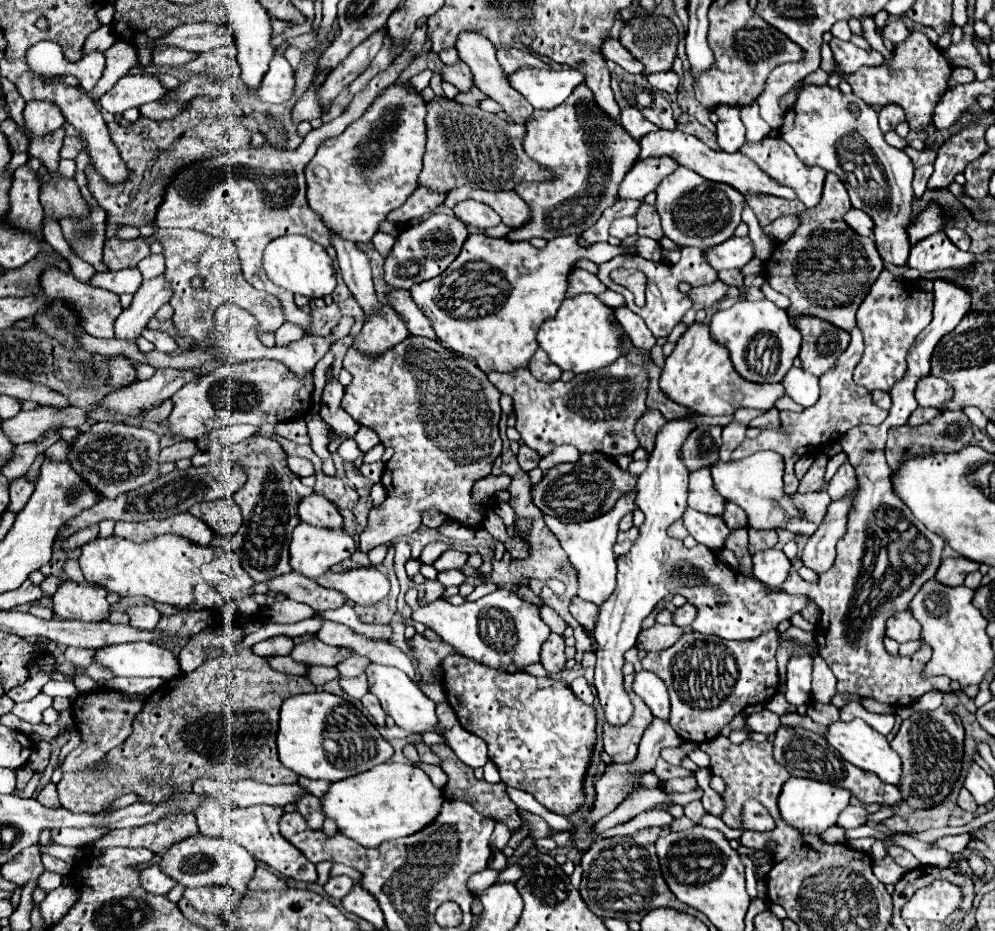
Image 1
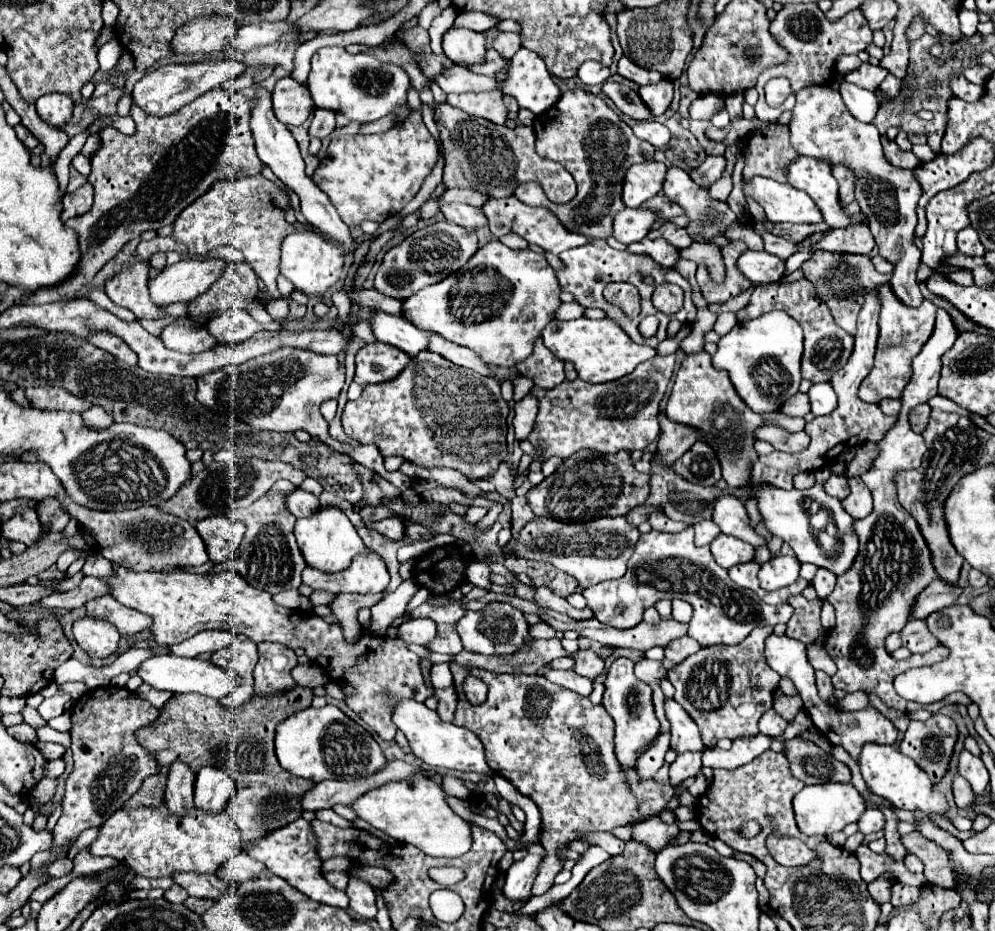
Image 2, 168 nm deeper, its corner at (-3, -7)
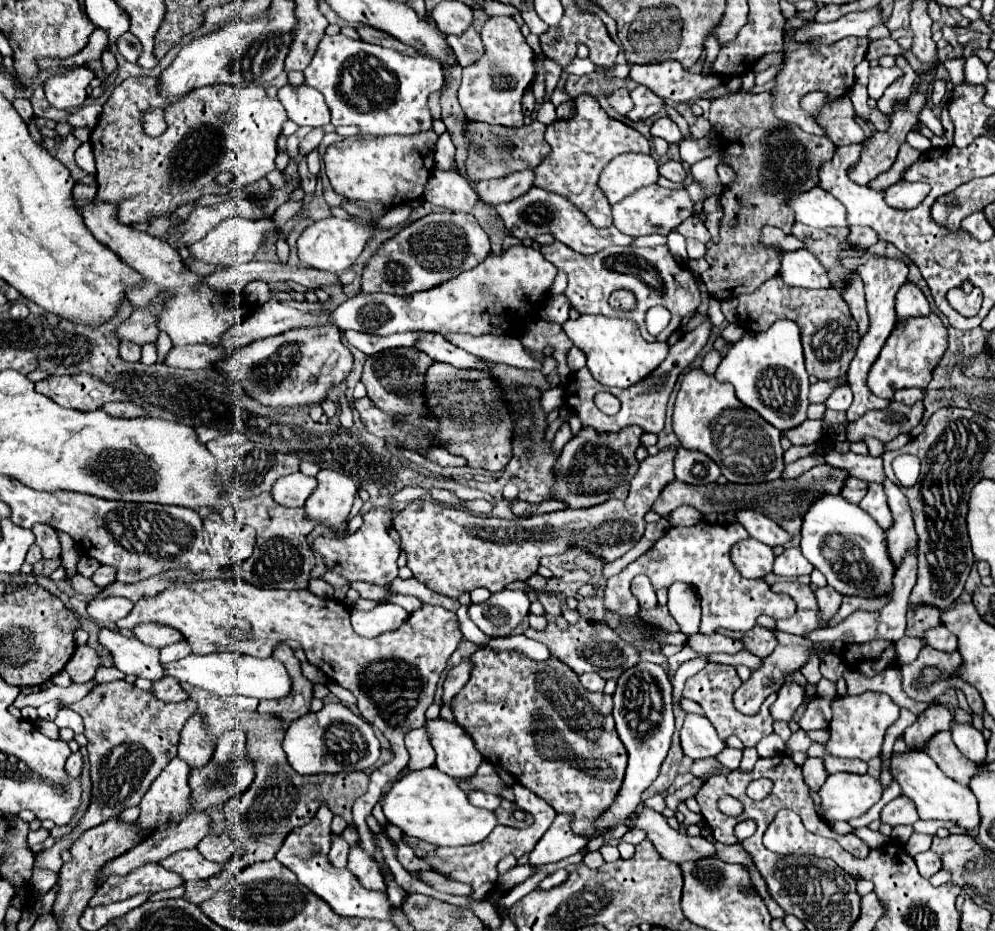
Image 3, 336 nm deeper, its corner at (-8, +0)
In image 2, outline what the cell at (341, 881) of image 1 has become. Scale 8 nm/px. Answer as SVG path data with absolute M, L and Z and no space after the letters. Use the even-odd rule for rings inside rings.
M325 871L323 875L325 875L325 879L327 879L329 883L333 883L333 887L337 887L337 889L341 889L341 891L347 887L349 875L347 875L345 871Z

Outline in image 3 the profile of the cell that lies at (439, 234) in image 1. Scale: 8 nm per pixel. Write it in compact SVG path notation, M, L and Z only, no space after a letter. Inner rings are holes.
M428 214L402 228L394 238L386 240L382 248L366 262L362 274L362 292L388 292L406 296L412 292L428 290L444 280L458 276L464 270L474 268L488 254L488 234L472 214Z

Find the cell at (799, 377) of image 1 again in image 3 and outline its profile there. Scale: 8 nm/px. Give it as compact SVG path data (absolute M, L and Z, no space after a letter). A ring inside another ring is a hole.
M840 384L834 388L834 392L826 398L826 408L830 410L848 410L848 406L852 404L852 392L850 392L850 386L846 384Z

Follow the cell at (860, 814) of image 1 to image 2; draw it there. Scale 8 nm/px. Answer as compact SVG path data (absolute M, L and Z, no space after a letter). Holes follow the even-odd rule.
M871 807L867 809L861 819L859 819L859 831L869 835L869 833L875 833L875 831L881 831L885 827L885 815L877 809L877 807Z

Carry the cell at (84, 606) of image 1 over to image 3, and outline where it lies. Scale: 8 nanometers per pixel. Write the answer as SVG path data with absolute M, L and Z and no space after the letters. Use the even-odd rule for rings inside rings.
M110 628L98 630L98 642L112 654L114 666L124 674L148 678L152 682L164 676L164 670L158 660L158 648L146 646L140 640L122 636L118 630Z

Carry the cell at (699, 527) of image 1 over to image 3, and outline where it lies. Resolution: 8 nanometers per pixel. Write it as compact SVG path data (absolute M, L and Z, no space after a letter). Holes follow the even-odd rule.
M754 538L740 540L738 544L734 544L730 554L734 566L744 578L760 578L772 570L772 548Z

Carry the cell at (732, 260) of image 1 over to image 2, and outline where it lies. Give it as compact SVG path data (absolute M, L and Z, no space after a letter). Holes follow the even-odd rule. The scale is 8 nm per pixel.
M745 251L739 257L739 271L753 283L779 283L785 277L785 259L767 251Z

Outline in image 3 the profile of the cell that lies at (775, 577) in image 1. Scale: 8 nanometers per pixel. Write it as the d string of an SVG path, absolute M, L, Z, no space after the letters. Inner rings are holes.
M788 548L784 550L780 556L776 556L774 560L774 568L772 572L778 576L802 576L802 574L810 574L814 570L814 566L802 556L800 548Z

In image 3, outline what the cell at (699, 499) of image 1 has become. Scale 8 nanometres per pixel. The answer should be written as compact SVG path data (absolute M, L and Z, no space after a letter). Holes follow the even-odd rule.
M736 510L734 516L736 516L736 520L746 528L746 532L748 532L752 538L756 538L756 540L760 540L760 542L764 542L764 544L768 544L768 546L786 544L786 542L792 538L792 536L790 536L786 530L782 530L774 520L770 520L768 516L760 514L760 512L754 512L754 510Z

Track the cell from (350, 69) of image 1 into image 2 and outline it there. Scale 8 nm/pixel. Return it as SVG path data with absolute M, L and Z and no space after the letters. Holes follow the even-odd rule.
M315 109L311 125L309 125L309 137L325 139L333 129L335 129L335 115L333 115L333 111Z

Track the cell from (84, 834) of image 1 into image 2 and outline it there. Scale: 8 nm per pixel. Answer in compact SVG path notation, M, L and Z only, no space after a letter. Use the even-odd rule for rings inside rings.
M163 801L159 807L121 809L111 815L101 827L97 841L89 845L89 851L127 863L137 875L171 877L175 871L215 873L225 859L241 851L241 839L227 811L211 813L193 807L189 813L177 817L169 813L167 803Z

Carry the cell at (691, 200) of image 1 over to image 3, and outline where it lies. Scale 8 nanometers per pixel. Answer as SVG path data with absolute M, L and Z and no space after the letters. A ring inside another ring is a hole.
M668 160L666 164L662 164L660 174L672 182L684 182L686 180L686 168L682 162L676 162L676 160Z

